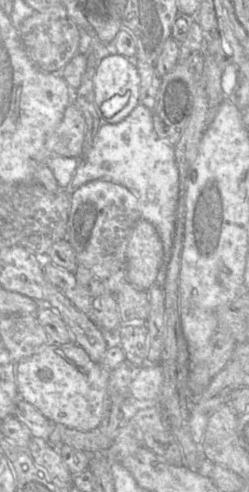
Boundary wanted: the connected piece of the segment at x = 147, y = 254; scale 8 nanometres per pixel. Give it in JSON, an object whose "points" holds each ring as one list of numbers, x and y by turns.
{"points":[[139,219,131,231,126,249,128,281,147,291,156,284,163,256,163,244,155,227,145,219]]}

